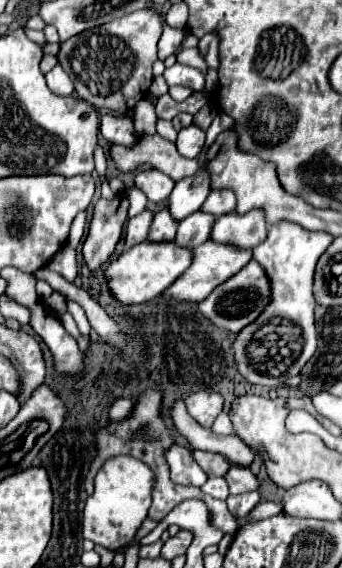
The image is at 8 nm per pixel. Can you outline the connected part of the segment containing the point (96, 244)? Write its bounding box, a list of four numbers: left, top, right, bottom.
[82,195,128,273]

